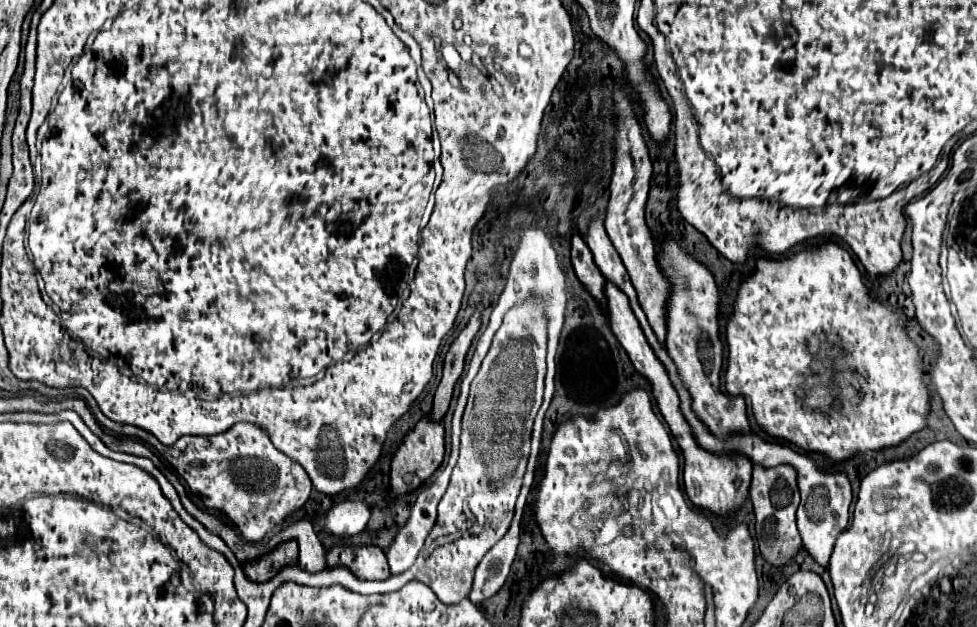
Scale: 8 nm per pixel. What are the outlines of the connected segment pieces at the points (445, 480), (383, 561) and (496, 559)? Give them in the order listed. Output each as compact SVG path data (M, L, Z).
M459 423L459 427L457 427L457 435L451 435L451 455L449 455L449 461L447 461L447 465L437 473L437 477L435 477L435 481L429 485L429 487L425 487L421 493L419 493L419 497L417 497L417 501L413 503L413 507L411 507L411 517L409 517L409 521L419 521L419 513L431 513L433 515L433 525L435 525L435 519L437 519L437 503L439 503L439 499L443 497L443 493L445 493L445 489L447 489L447 485L449 485L449 477L451 477L451 471L453 471L453 467L455 467L455 463L457 463L457 455L459 455L459 433L461 433L461 423Z
M333 547L327 551L327 567L337 567L337 563L345 563L357 579L387 579L389 565L387 557L379 547Z
M517 513L505 537L483 557L483 561L475 571L475 581L469 597L475 605L493 597L507 581L519 545L519 531L521 531L521 515Z

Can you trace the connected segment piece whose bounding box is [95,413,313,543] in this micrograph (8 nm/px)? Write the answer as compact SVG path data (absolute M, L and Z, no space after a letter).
M103 413L95 419L105 429L145 441L163 453L175 471L187 481L191 493L195 493L207 509L223 511L239 527L245 541L261 541L275 525L301 511L311 495L313 485L305 469L295 459L281 455L281 451L273 447L269 435L265 435L261 427L253 427L253 423L237 423L221 435L183 436L167 449L159 439L153 439L153 435L139 427L115 423Z

